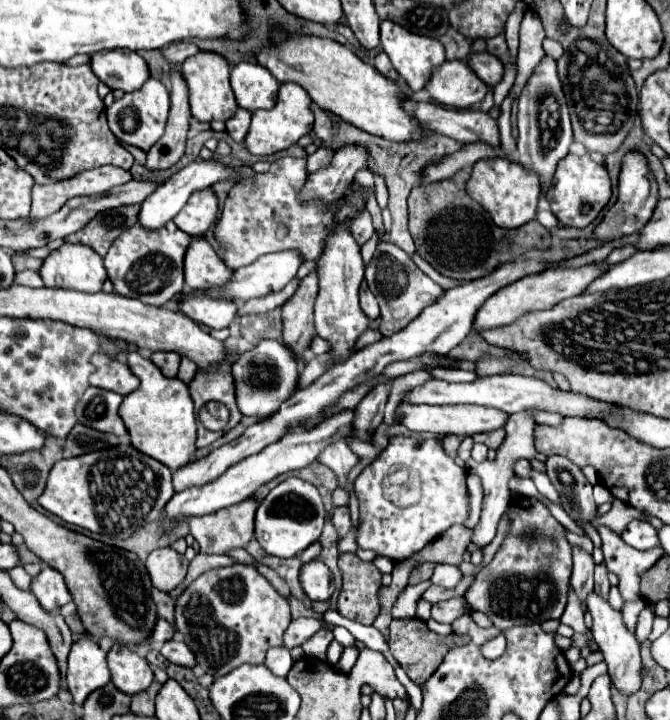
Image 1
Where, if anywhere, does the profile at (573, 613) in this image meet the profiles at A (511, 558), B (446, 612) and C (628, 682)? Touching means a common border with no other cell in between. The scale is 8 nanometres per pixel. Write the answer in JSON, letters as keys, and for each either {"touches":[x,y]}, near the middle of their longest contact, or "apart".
{"A":{"touches":[565,602]},"B":"apart","C":{"touches":[593,639]}}

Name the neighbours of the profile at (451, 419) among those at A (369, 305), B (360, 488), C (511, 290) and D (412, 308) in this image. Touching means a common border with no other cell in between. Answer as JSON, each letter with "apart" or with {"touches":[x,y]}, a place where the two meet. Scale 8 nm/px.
{"A":"apart","B":{"touches":[424,434]},"C":"apart","D":"apart"}

